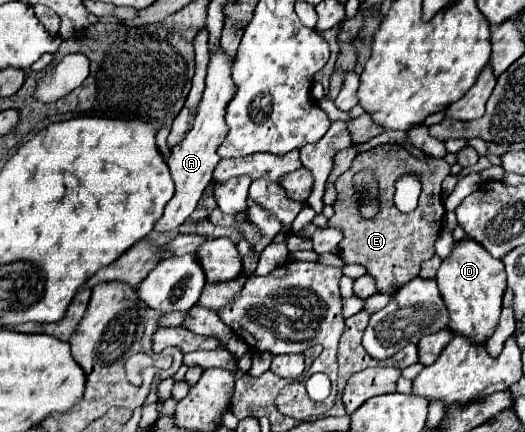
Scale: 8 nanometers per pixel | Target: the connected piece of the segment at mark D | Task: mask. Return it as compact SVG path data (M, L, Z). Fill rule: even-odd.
M465 238L461 242L455 242L449 258L445 258L437 270L435 280L449 310L449 328L471 338L473 342L485 344L499 322L501 298L507 288L503 262L491 258L491 254L487 254L487 250L483 250L483 246L477 242L471 242L471 238Z

